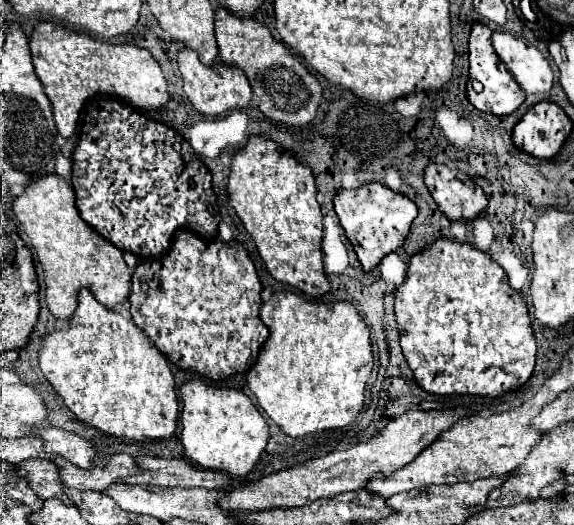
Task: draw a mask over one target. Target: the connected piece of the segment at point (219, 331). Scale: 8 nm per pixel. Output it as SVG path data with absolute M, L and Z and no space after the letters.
M179 231L169 251L161 255L137 257L131 279L131 315L151 339L151 343L179 369L189 369L205 379L219 381L233 373L245 373L255 363L259 349L267 341L269 329L259 319L261 283L247 249L239 241L207 241L193 231Z

